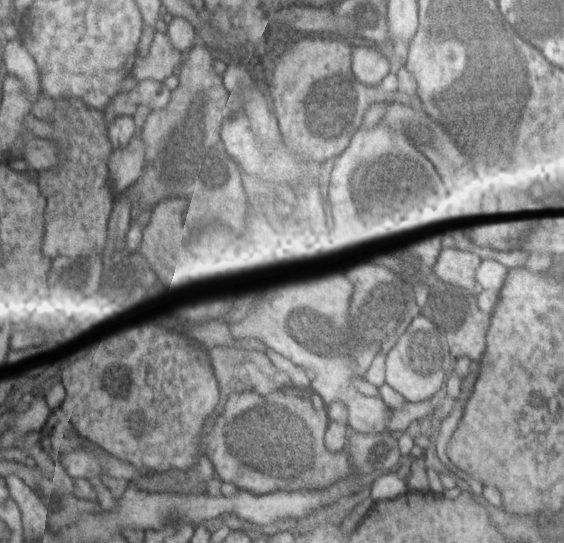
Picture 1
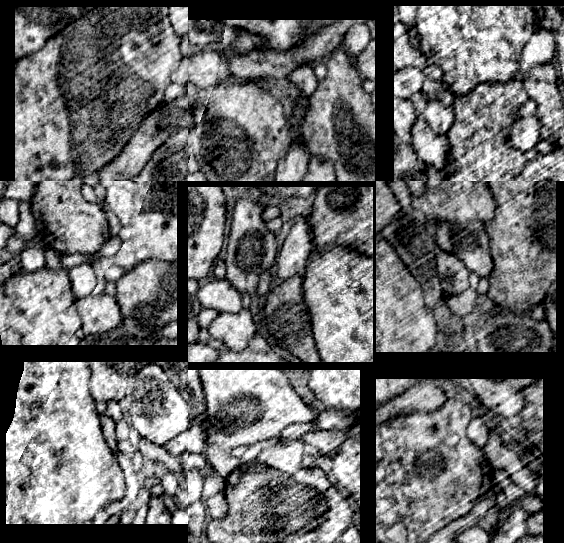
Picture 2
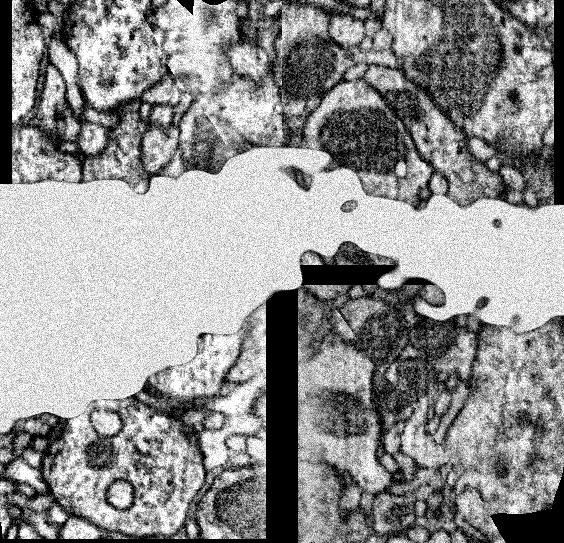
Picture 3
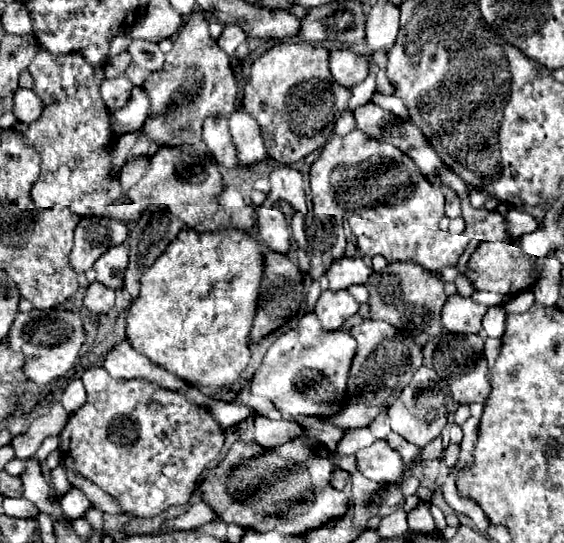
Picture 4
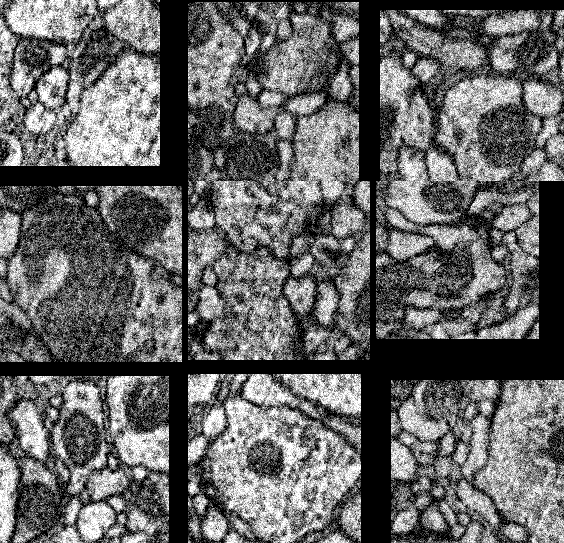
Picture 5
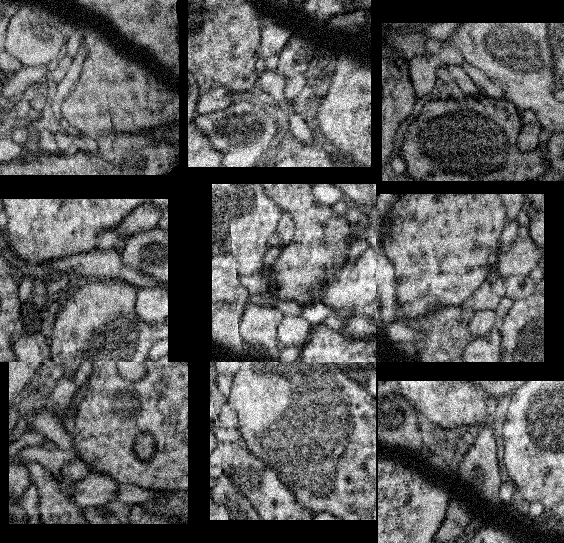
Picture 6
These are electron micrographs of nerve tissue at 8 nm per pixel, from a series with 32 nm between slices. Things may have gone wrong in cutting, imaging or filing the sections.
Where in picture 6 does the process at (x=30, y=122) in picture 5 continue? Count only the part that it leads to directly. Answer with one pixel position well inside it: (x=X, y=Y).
(x=294, y=85)

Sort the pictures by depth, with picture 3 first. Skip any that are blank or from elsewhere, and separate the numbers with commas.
3, 6, 1, 2, 4, 5

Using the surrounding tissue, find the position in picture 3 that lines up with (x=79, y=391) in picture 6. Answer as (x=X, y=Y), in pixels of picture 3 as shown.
(x=53, y=443)

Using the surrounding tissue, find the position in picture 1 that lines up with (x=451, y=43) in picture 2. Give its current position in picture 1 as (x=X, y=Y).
(x=107, y=53)

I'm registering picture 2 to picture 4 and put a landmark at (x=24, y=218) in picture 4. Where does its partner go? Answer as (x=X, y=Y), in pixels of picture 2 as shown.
(x=539, y=225)

